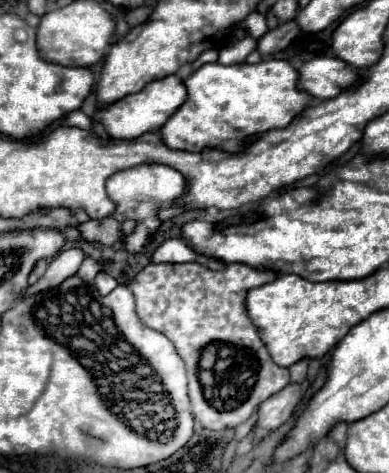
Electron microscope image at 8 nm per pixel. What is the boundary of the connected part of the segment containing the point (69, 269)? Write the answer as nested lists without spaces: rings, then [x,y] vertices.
[[[72,248],[72,250],[62,250],[48,266],[46,274],[26,290],[26,294],[40,294],[42,290],[52,290],[54,286],[60,286],[66,278],[74,276],[84,260],[82,250]]]

